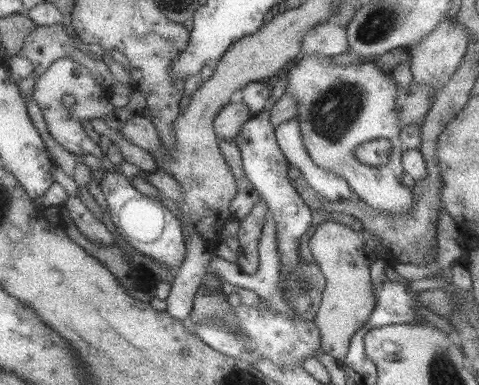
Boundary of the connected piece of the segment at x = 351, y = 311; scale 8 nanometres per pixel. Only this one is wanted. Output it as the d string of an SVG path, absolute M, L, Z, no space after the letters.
M325 221L315 229L307 244L325 277L320 306L313 320L319 329L320 350L340 363L347 354L352 334L367 322L375 307L368 266L376 260L374 249L380 244L379 237L363 228L355 231L341 223Z

